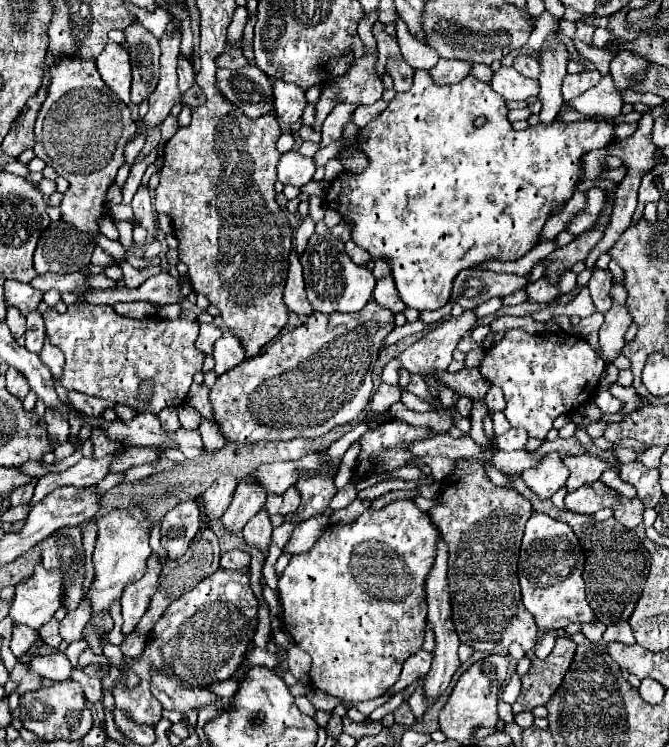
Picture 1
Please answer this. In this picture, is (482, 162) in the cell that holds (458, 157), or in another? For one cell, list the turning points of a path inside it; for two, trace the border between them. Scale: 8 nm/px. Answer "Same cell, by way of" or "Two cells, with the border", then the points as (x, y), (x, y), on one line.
Same cell, by way of (470, 159)

